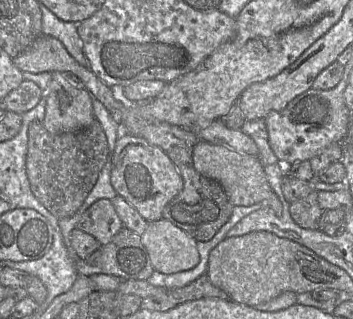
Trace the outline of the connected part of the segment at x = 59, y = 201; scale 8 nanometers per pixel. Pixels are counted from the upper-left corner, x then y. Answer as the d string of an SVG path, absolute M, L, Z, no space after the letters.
M94 119L90 125L82 129L59 134L48 132L40 121L32 121L28 128L26 157L26 173L32 193L57 219L73 216L83 205L96 184L99 174L106 164L108 153L107 137L101 123L97 119Z

